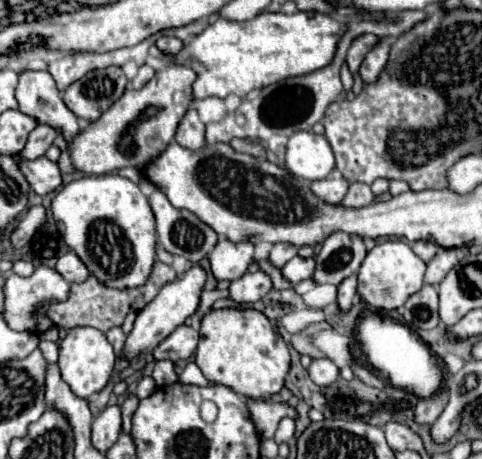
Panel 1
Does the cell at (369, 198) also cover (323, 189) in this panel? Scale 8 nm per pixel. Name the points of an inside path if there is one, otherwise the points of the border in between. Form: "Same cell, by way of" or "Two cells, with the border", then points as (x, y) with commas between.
Two cells, with the border (339, 204), (344, 199), (345, 193), (348, 191), (349, 183)

